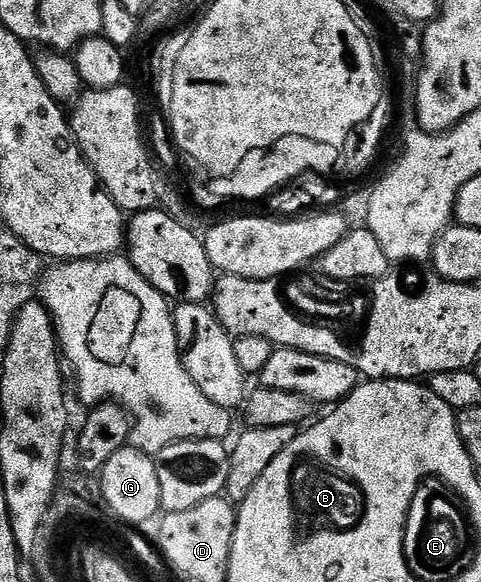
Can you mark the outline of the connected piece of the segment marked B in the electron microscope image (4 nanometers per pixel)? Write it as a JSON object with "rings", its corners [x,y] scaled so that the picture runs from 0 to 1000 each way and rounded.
{"rings":[[[634,775],[634,782],[617,782],[617,789],[609,789],[609,802],[601,802],[601,844],[597,888],[617,892],[622,899],[753,899],[757,883],[765,880],[765,849],[744,818],[726,809],[709,809],[705,802],[692,802],[692,796],[676,796],[676,789],[667,789],[667,782],[642,782],[642,775]]]}

